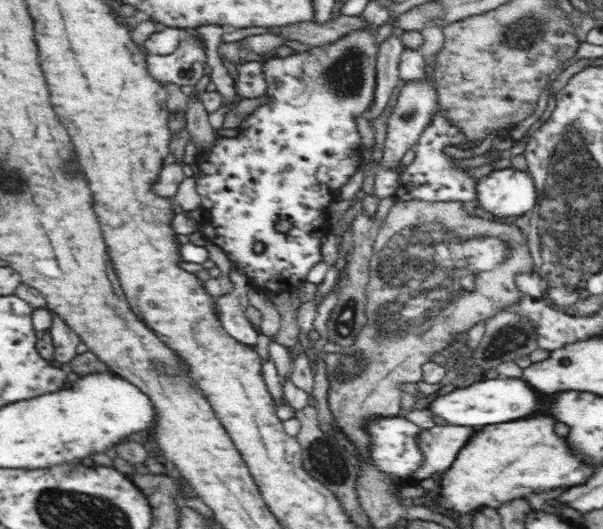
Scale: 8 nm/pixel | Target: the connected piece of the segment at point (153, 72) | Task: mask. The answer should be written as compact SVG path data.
M189 35L179 41L172 54L149 54L147 63L149 75L165 88L167 83L196 87L198 80L205 75L205 65L208 64L206 46L199 37Z

